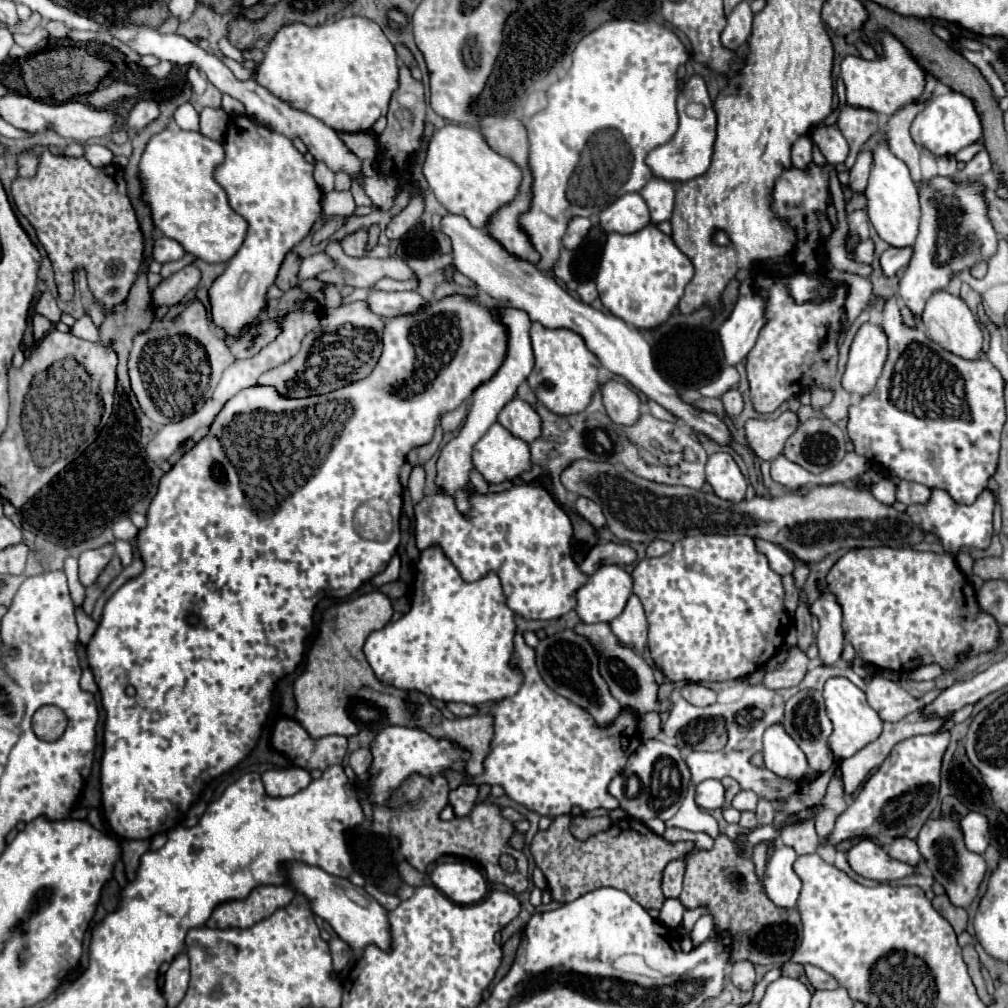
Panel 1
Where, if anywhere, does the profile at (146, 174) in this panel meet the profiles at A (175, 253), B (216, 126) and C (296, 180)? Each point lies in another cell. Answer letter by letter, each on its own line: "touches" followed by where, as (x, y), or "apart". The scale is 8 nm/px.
A: touches (173, 240)
B: touches (209, 138)
C: touches (229, 203)

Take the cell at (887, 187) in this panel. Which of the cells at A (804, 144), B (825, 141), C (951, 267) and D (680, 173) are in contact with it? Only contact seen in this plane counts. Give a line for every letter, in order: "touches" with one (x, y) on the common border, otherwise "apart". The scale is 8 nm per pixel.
A: apart
B: apart
C: touches (920, 214)
D: apart

